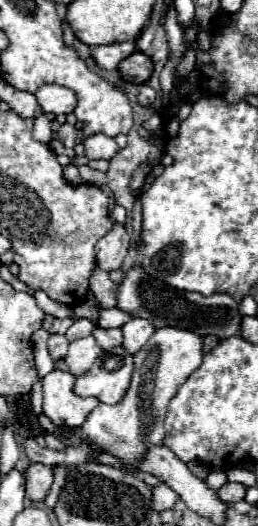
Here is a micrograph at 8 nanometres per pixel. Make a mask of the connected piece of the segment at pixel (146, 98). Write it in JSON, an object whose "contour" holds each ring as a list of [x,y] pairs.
{"contour":[[[147,84],[139,86],[139,94],[137,94],[137,102],[139,102],[141,106],[151,106],[155,98],[157,98],[157,92],[155,92],[153,88],[149,88]]]}

